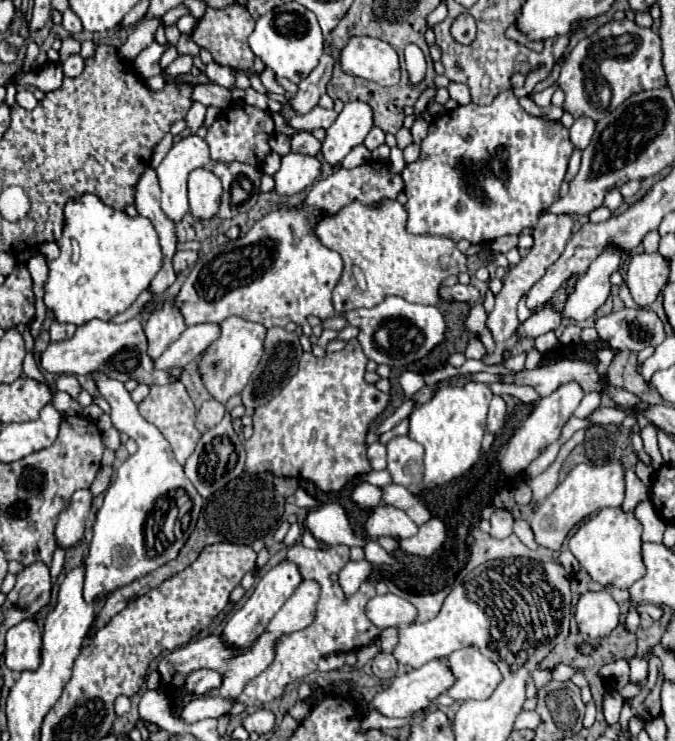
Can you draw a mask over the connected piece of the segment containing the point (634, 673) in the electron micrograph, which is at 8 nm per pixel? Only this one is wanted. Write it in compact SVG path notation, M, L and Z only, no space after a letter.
M632 656L628 664L630 664L630 680L644 684L648 676L648 662L644 660L644 656Z

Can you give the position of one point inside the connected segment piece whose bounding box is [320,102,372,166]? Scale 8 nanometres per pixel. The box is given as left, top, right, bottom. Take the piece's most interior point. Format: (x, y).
(354, 122)

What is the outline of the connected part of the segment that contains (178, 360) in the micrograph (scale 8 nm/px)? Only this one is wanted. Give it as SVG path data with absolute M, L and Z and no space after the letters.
M218 324L188 326L182 332L182 336L176 342L172 342L158 360L154 360L154 368L158 368L158 370L184 368L198 354L202 354L218 336L220 336Z

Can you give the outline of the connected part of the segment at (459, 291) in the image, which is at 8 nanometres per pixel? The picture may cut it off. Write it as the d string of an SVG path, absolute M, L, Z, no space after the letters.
M456 284L452 288L446 288L442 286L440 288L440 294L442 294L442 300L460 300L460 302L476 302L480 298L480 292L474 288L474 286L462 286L462 284Z

